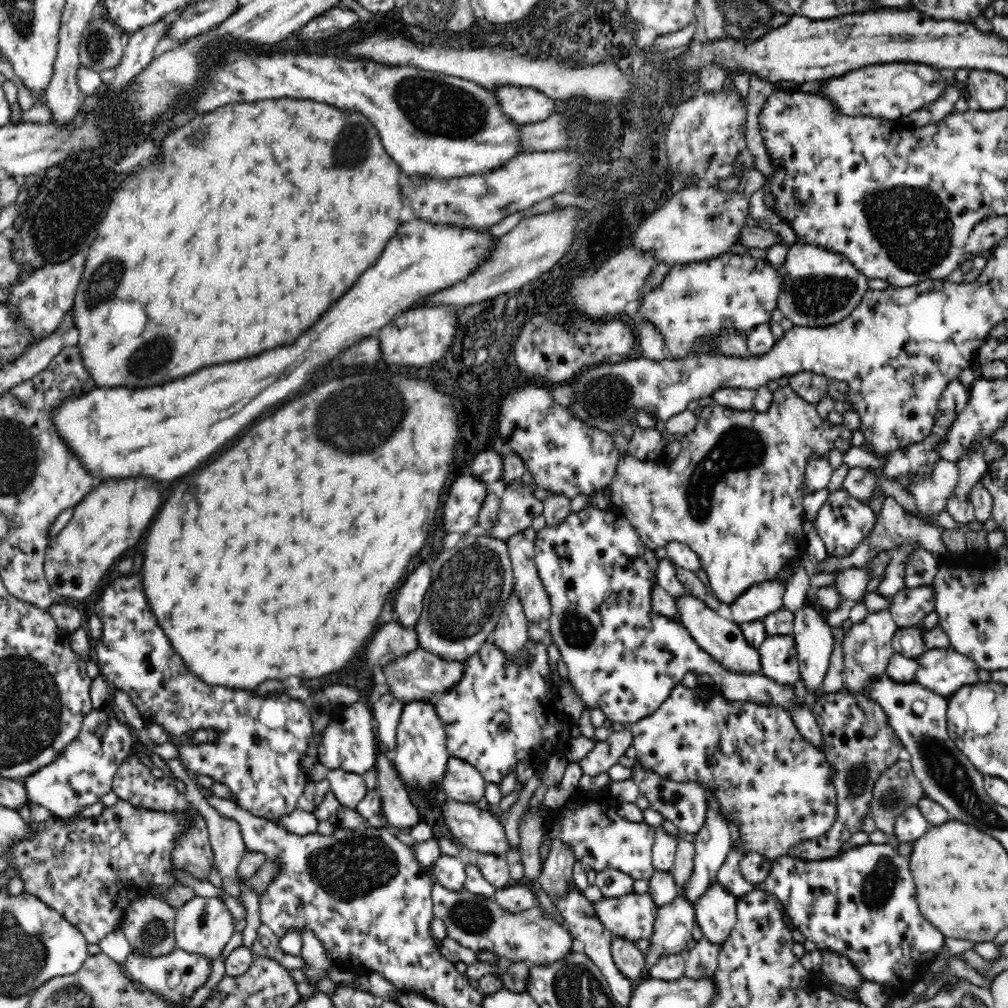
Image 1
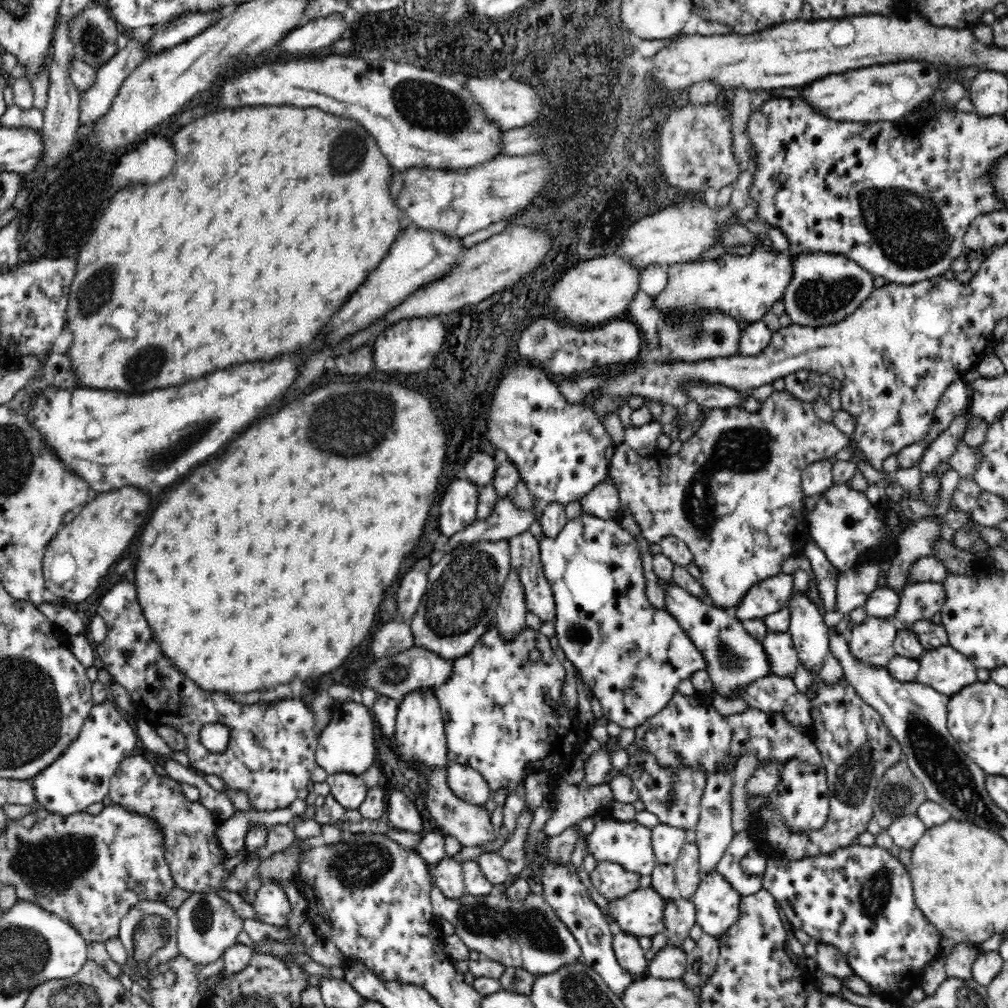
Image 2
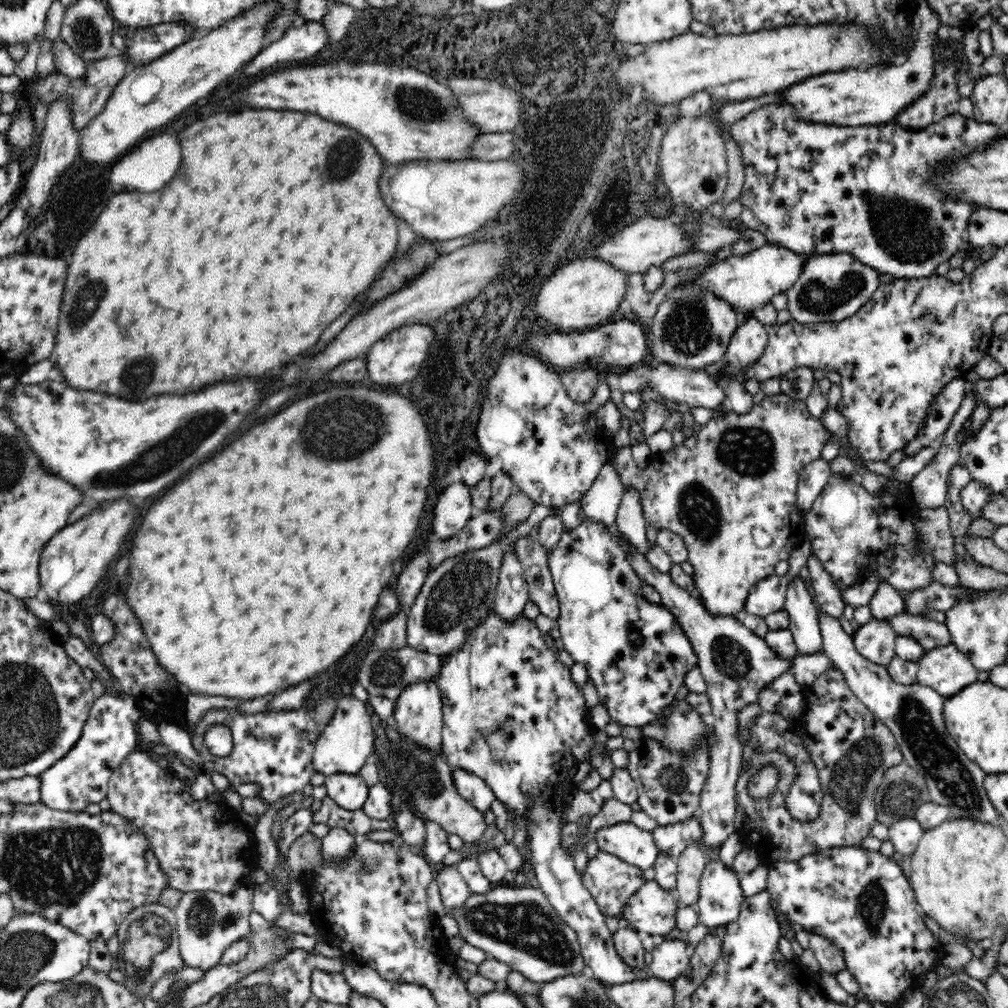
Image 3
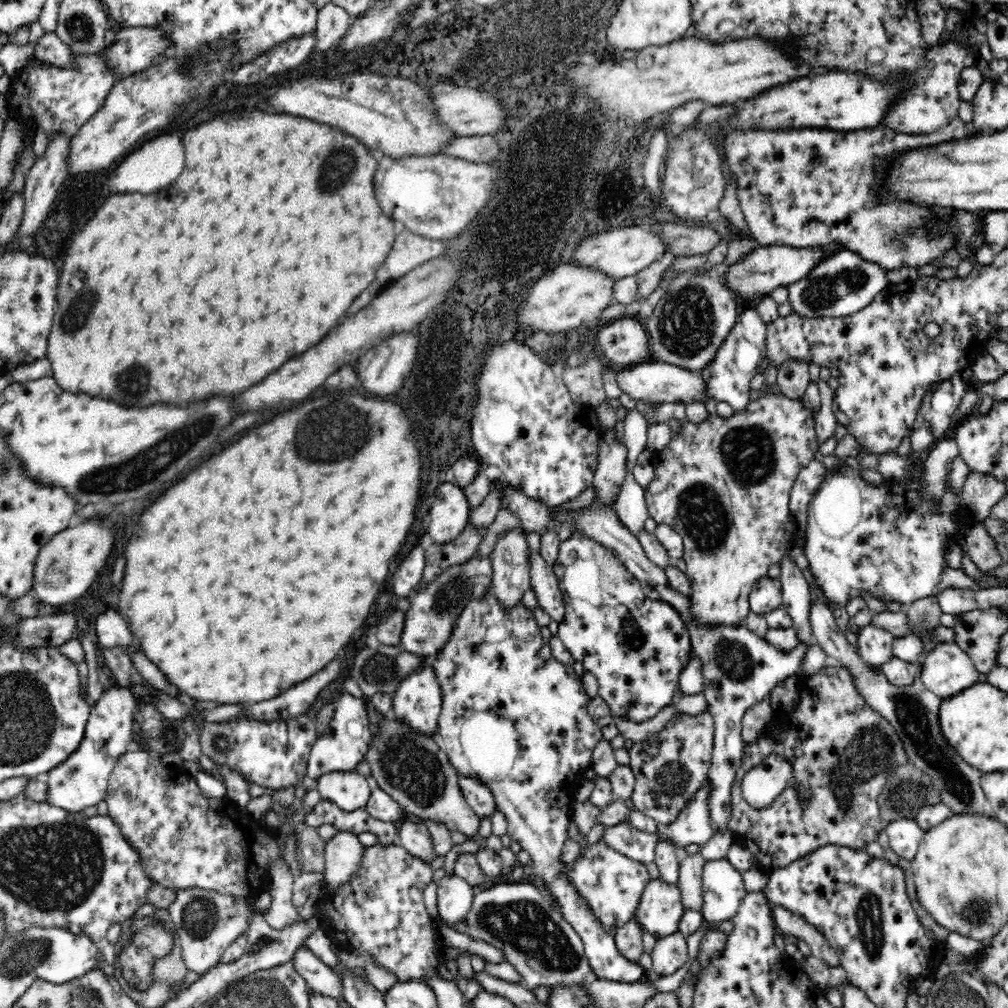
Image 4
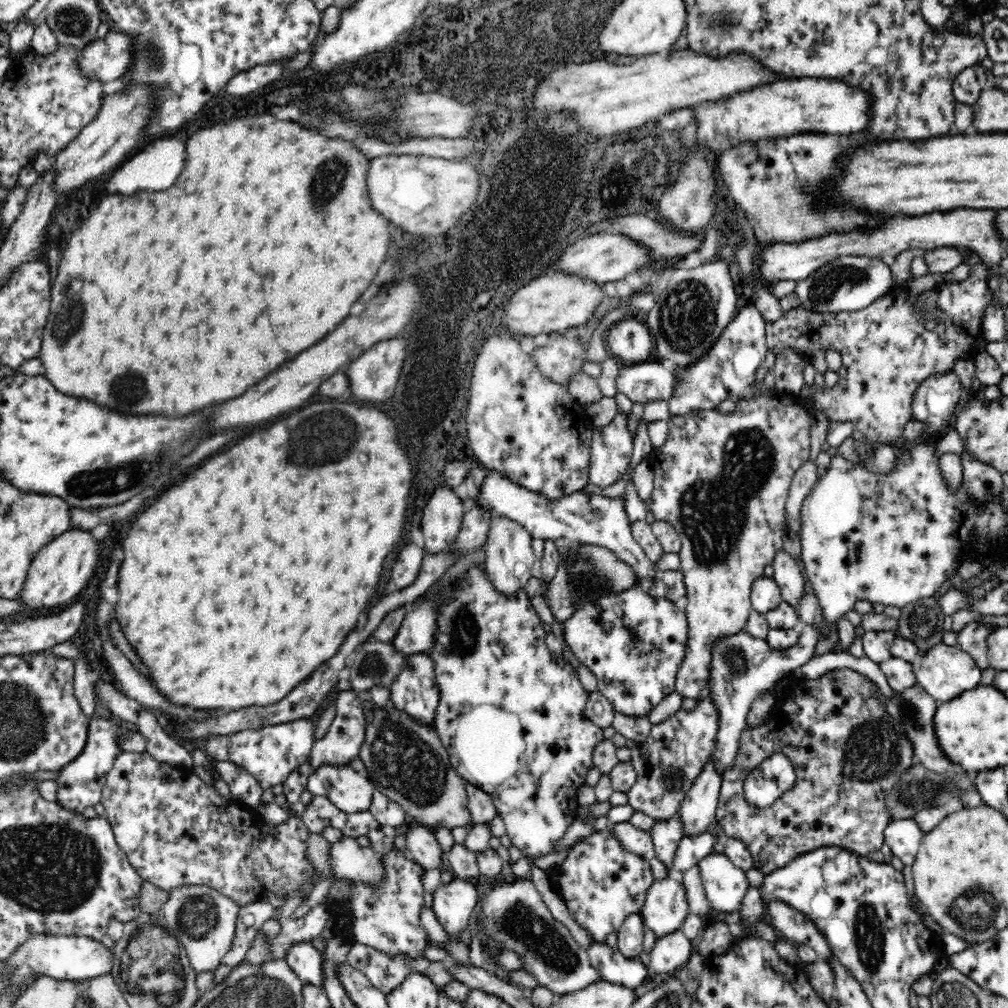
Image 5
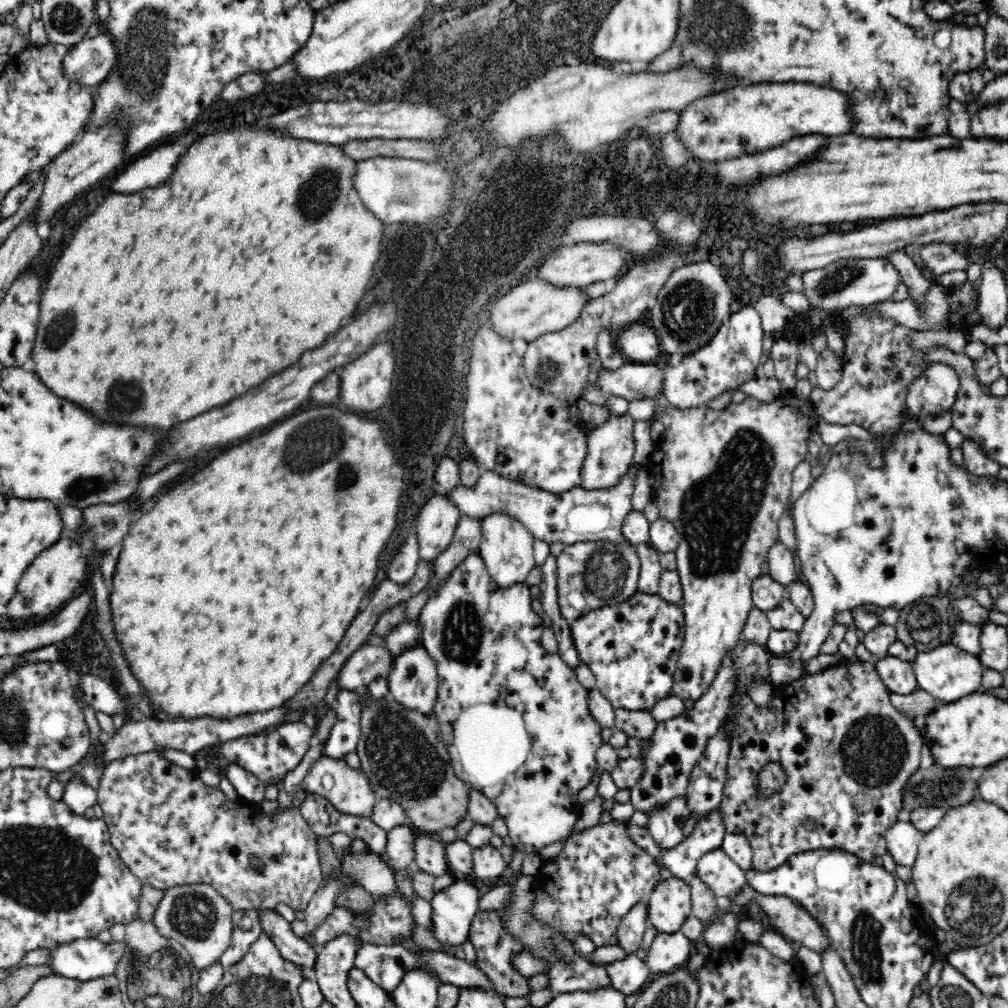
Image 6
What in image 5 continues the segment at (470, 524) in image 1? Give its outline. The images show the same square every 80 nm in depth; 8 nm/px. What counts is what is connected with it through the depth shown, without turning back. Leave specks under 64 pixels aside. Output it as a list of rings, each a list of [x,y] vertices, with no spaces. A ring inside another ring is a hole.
[[[443,485],[436,488],[422,512],[420,522],[425,554],[436,556],[446,552],[459,534],[466,509],[466,505],[453,490]]]

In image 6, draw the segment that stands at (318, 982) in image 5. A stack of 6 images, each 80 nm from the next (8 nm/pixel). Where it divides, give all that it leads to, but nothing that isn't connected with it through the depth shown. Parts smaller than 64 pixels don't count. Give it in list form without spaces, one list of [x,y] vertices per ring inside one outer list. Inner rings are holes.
[[[264,908],[258,909],[258,923],[261,934],[266,933],[274,941],[282,958],[302,966],[306,978],[311,977],[317,953],[304,939],[294,934],[294,924],[284,919],[276,909]]]

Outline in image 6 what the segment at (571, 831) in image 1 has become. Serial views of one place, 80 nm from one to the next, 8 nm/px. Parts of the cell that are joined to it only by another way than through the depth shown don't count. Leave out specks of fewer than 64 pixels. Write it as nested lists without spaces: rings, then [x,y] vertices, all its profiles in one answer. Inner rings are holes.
[[[716,806],[714,810],[710,810],[706,816],[702,816],[700,820],[698,820],[694,832],[684,840],[684,842],[681,842],[678,846],[674,846],[674,848],[660,848],[647,827],[639,827],[629,822],[627,827],[631,840],[640,848],[643,848],[650,856],[654,857],[658,864],[673,871],[674,877],[678,877],[688,884],[698,878],[698,860],[700,860],[704,854],[713,851],[714,848],[720,848],[723,843],[723,838],[728,834],[728,832],[726,832],[723,814],[719,806]]]

